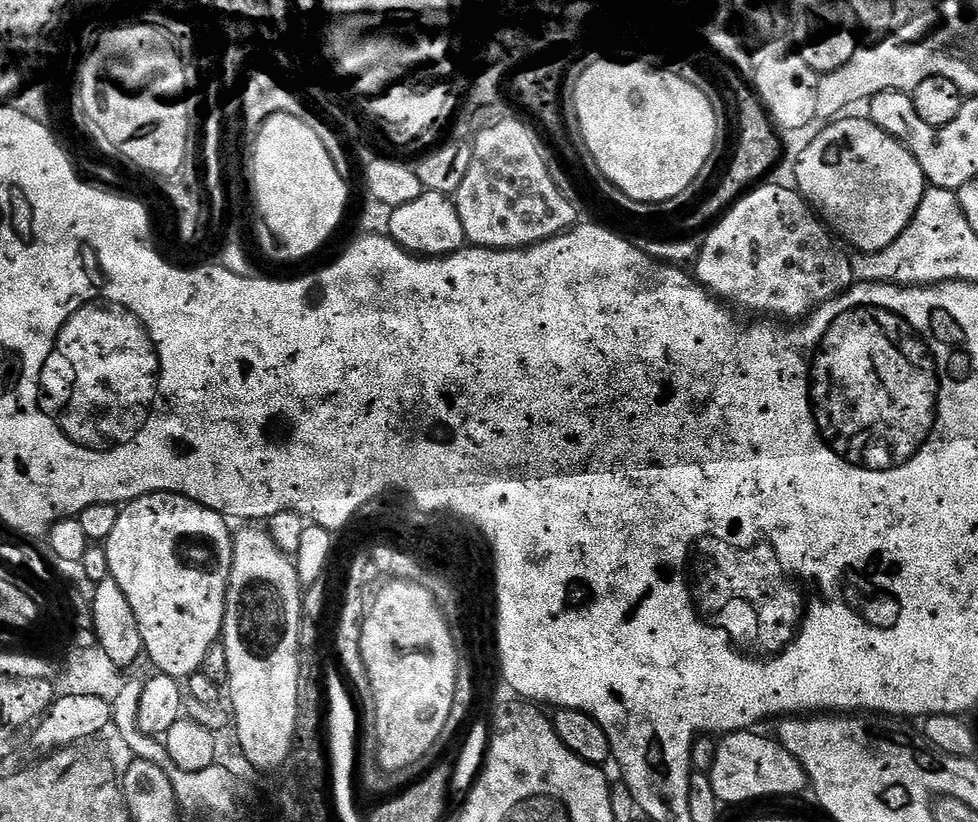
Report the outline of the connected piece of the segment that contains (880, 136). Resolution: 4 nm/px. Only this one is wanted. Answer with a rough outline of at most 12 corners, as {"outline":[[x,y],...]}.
{"outline":[[871,118],[821,127],[794,184],[857,253],[915,218],[924,171]]}

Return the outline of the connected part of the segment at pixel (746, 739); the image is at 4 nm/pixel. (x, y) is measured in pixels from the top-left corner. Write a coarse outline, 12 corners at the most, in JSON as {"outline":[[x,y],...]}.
{"outline":[[756,730],[717,743],[710,777],[721,805],[792,796],[803,766]]}

